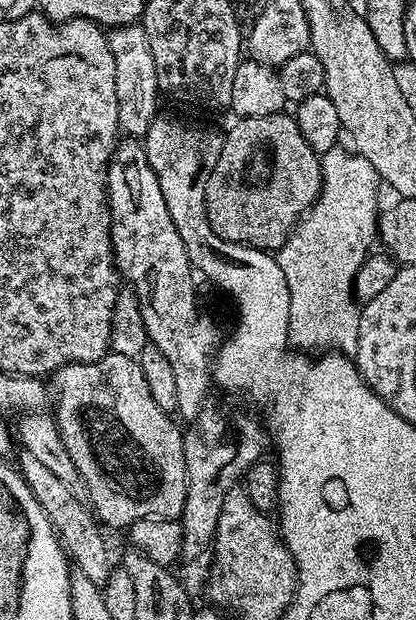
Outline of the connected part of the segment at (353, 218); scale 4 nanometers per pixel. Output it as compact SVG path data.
M335 147L321 156L320 191L293 227L286 243L274 253L278 267L282 267L282 275L286 275L286 287L290 287L288 344L296 351L335 351L352 355L358 347L360 309L354 300L352 284L356 272L373 248L372 240L376 237L376 196L382 190L382 182L367 159L345 149Z

